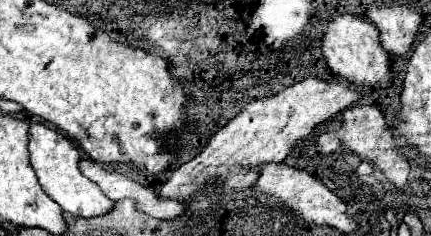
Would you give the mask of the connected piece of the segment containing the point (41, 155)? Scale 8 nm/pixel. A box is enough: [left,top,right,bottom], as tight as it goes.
[30,125,114,217]

